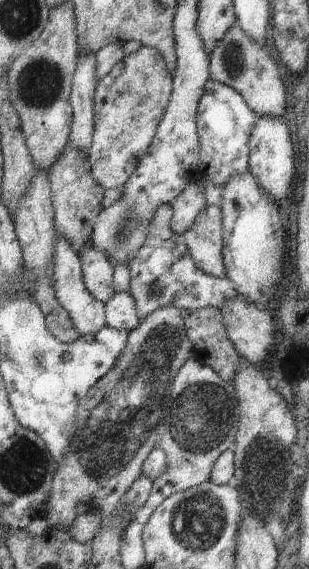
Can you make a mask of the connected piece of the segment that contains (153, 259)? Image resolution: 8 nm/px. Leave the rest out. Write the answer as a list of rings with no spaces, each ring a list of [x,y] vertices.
[[[167,205],[156,209],[147,239],[129,263],[129,293],[134,298],[139,321],[157,309],[171,305],[187,312],[208,306],[220,309],[226,300],[236,295],[233,285],[225,277],[215,278],[196,269],[184,239],[171,229],[171,219],[172,211]]]

